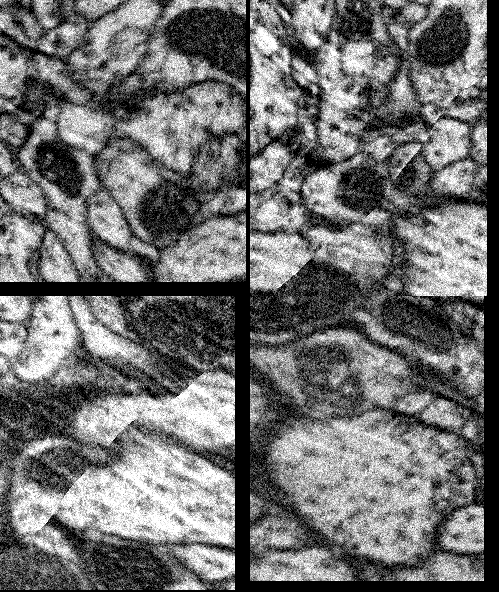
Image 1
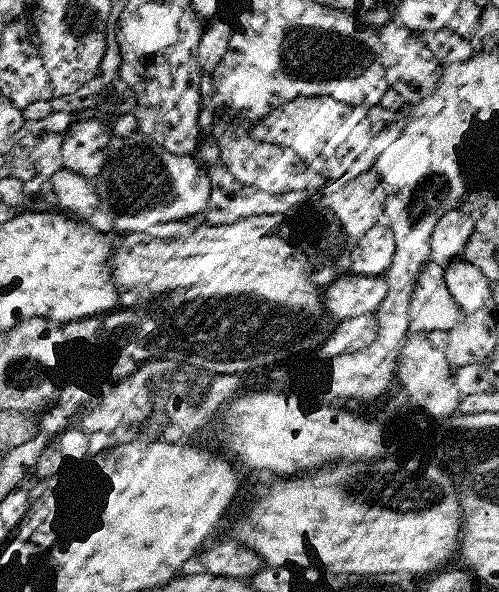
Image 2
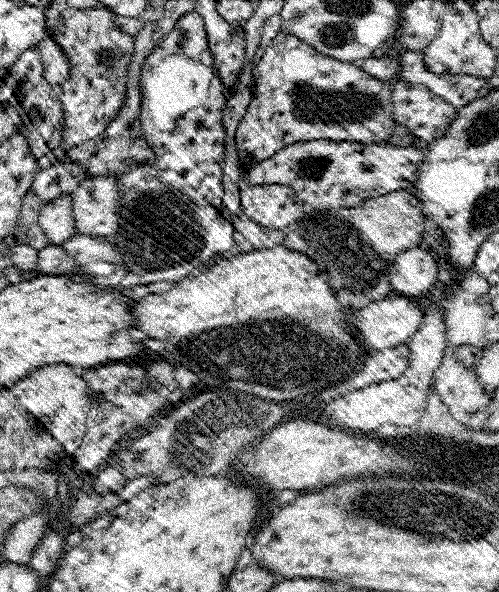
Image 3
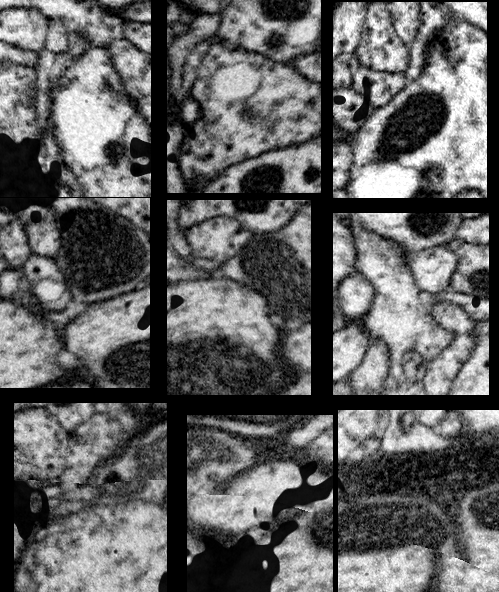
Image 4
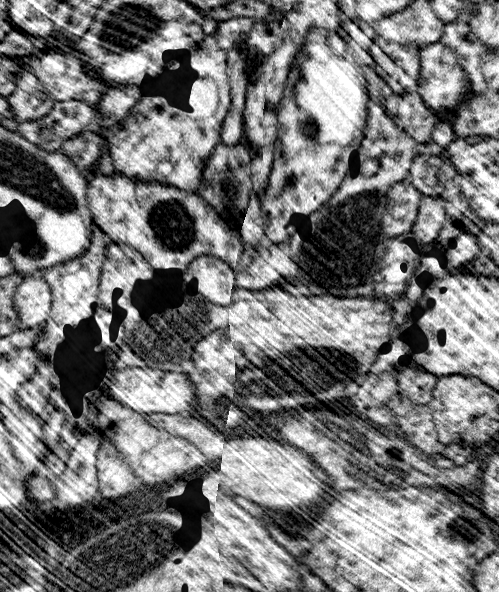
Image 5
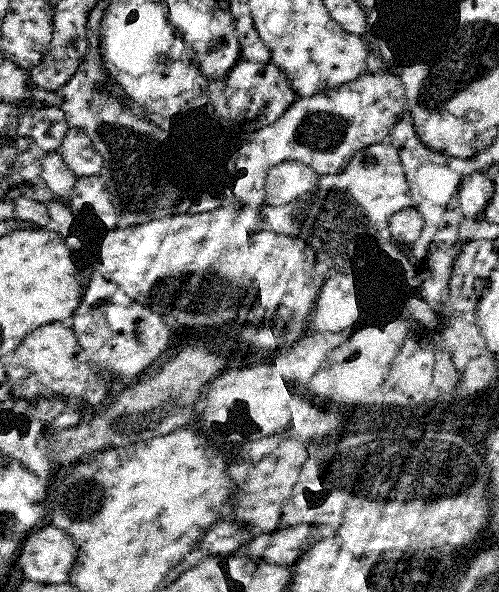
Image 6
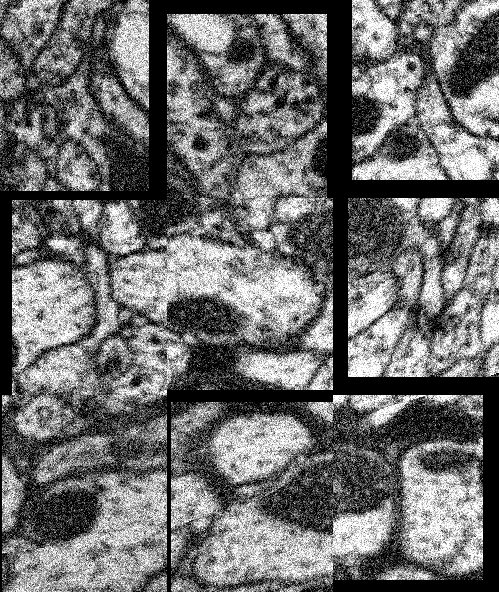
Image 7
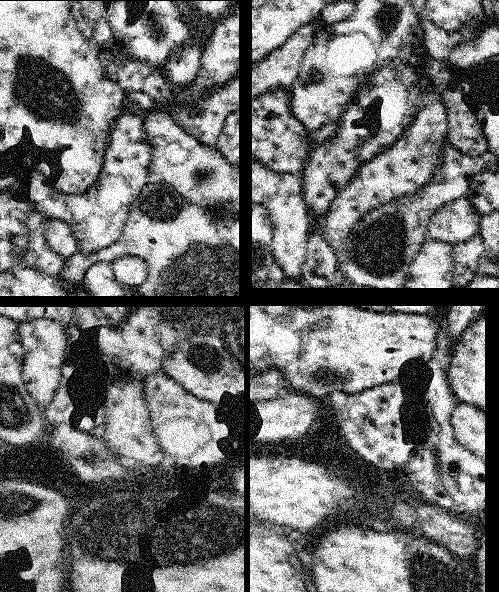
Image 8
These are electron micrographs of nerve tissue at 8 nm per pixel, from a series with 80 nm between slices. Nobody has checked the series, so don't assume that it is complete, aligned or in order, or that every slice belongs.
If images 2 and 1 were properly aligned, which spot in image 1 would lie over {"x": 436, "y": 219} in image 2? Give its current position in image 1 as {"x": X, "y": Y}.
{"x": 39, "y": 182}

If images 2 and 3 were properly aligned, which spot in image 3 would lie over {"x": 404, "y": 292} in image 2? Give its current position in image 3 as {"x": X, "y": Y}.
{"x": 444, "y": 312}

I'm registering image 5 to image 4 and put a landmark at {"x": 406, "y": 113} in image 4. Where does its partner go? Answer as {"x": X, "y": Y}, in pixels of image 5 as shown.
{"x": 27, "y": 162}

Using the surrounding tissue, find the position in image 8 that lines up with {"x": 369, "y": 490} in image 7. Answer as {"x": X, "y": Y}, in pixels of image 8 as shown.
{"x": 92, "y": 536}

